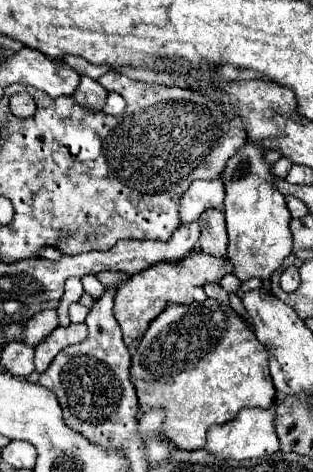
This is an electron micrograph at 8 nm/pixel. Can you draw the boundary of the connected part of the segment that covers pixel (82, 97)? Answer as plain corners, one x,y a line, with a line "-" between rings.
81,77
81,83
75,91
75,101
91,109
101,109
107,95
107,89
101,87
97,81
93,81
91,77

